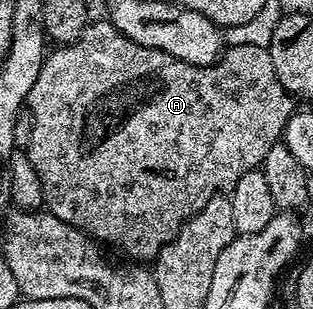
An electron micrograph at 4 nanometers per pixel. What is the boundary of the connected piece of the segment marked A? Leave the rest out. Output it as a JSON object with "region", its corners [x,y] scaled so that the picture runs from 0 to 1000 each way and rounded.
{"region":[[[297,68],[265,94],[252,133],[169,162],[147,175],[144,204],[125,227],[125,249],[115,252],[112,275],[102,275],[86,324],[86,353],[105,369],[86,498],[112,560],[125,560],[125,599],[137,599],[141,667],[217,735],[243,735],[326,790],[351,786],[355,796],[403,812],[425,838],[498,841],[511,812],[578,751],[581,728],[639,670],[661,663],[661,650],[674,650],[690,631],[728,621],[764,586],[764,573],[776,573],[776,560],[824,550],[853,495],[866,492],[866,476],[901,447],[917,392],[942,369],[942,324],[904,288],[904,275],[891,275],[891,249],[879,249],[879,210],[866,210],[856,152],[722,149],[693,201],[671,217],[639,217],[597,197],[572,197],[572,184],[546,184],[546,172],[444,146],[393,120],[393,107],[380,107],[380,94],[367,94],[345,68]]]}

